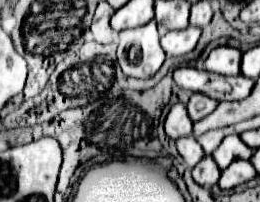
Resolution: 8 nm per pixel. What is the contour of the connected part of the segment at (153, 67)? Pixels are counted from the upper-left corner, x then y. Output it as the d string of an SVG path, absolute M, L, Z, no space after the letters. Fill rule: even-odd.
M151 20L143 28L119 32L117 60L125 76L151 78L165 60L165 52L159 46L157 24Z

